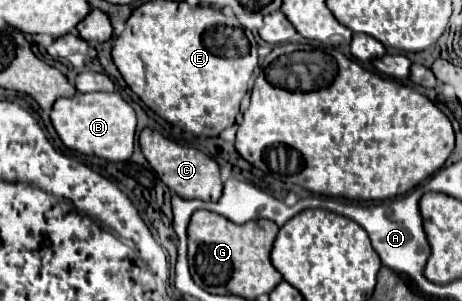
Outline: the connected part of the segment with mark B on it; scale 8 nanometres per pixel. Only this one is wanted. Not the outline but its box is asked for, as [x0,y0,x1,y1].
[51,92,135,162]

